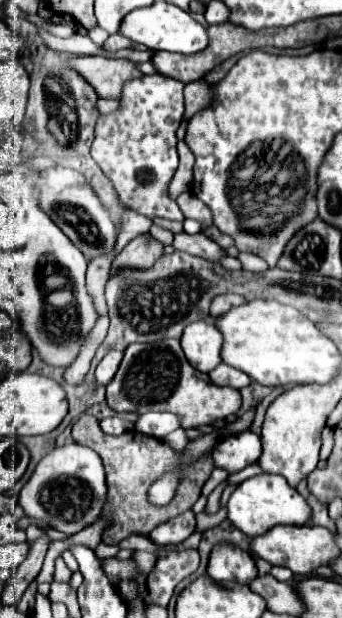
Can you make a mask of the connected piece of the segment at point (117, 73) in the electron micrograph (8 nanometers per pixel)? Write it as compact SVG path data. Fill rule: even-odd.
M101 55L77 57L71 67L79 71L103 99L121 99L121 85L143 73L129 59L109 59Z

